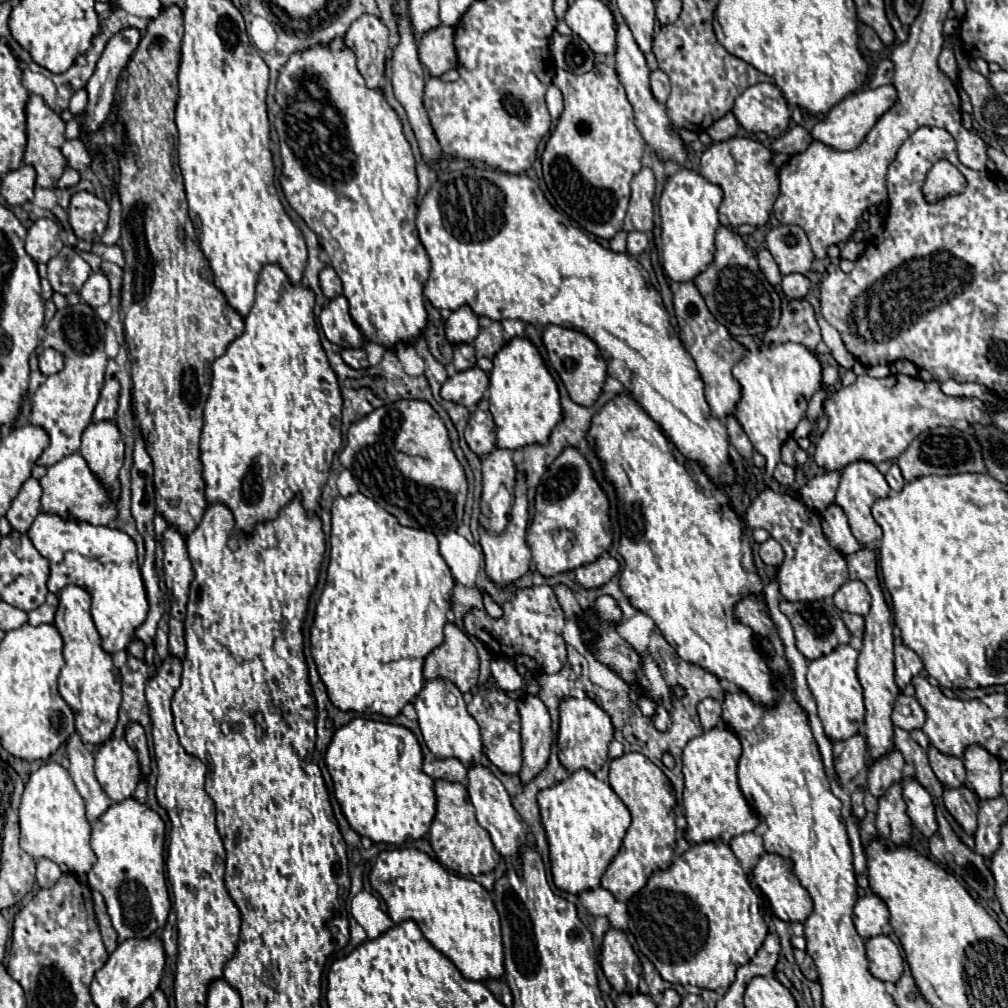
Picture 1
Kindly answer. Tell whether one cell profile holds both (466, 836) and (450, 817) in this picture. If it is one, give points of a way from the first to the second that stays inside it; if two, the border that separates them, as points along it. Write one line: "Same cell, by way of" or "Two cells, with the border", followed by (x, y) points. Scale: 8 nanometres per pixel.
Same cell, by way of (457, 828)

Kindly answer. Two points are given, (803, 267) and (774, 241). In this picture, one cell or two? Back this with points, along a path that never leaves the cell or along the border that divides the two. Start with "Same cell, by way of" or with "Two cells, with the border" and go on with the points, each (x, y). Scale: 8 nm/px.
Same cell, by way of (784, 260)

